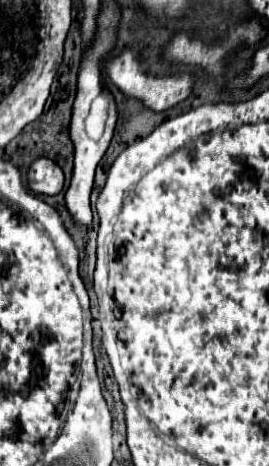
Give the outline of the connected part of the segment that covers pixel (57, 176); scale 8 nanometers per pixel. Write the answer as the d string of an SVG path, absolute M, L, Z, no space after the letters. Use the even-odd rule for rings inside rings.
M36 159L28 171L30 189L40 195L58 195L64 187L64 173L52 159Z

